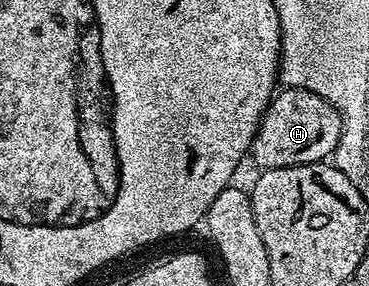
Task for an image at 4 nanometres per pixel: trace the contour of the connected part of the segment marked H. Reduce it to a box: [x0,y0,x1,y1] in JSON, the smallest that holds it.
[249,87,341,171]

